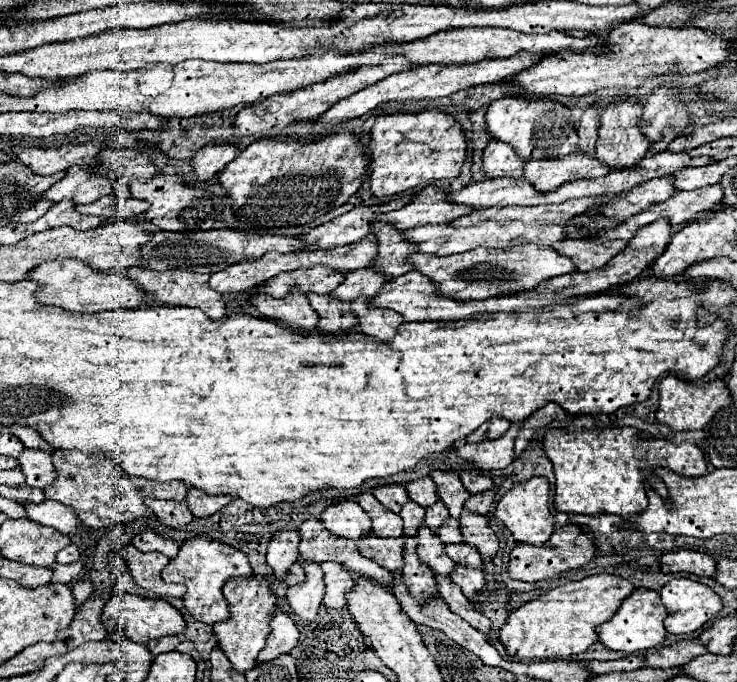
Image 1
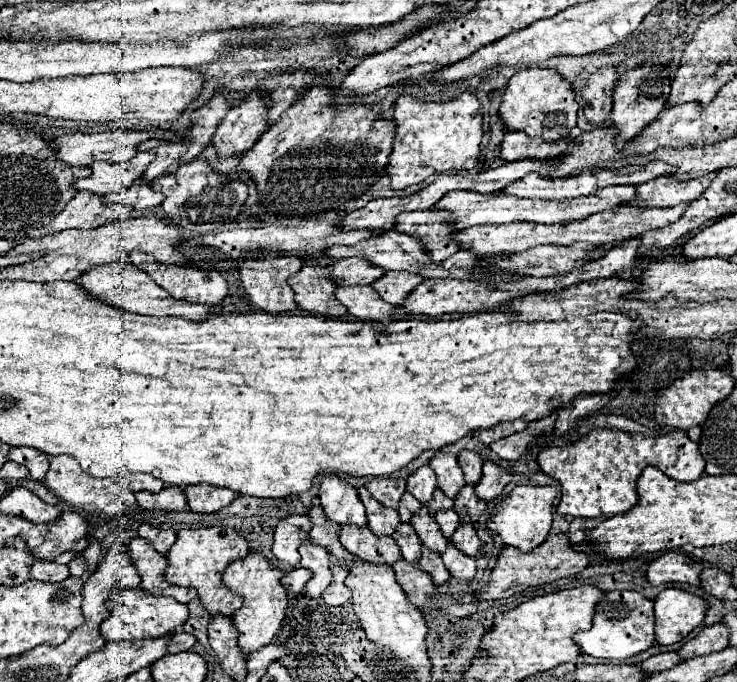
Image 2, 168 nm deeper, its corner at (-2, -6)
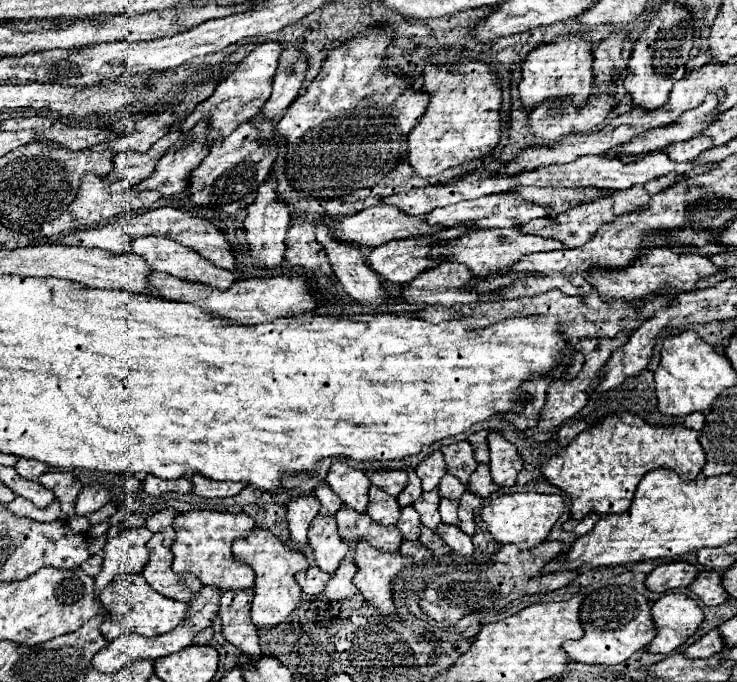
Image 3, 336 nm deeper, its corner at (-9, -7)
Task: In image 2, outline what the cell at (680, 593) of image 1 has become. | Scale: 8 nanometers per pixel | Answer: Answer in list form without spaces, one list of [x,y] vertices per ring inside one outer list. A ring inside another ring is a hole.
[[[663,589],[655,601],[655,641],[659,645],[681,643],[705,617],[705,599],[683,589]]]

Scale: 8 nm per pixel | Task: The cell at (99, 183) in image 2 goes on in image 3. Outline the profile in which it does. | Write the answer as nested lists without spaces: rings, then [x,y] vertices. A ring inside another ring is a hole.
[[[170,132],[158,142],[152,144],[152,148],[144,154],[140,152],[124,152],[114,156],[114,170],[104,176],[108,182],[118,182],[126,178],[146,178],[152,174],[152,168],[156,166],[156,160],[166,154],[168,148],[174,146],[174,142],[180,138],[180,132]]]

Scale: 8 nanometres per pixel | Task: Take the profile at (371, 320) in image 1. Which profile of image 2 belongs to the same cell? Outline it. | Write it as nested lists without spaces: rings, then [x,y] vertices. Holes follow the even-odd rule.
[[[337,285],[337,299],[347,307],[347,311],[359,321],[375,321],[375,323],[391,323],[395,307],[385,303],[371,285]]]

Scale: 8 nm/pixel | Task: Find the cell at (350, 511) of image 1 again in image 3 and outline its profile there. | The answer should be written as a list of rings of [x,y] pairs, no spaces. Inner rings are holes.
[[[332,464],[326,476],[326,484],[332,488],[332,492],[352,510],[366,512],[368,508],[368,488],[370,480],[366,474],[358,468],[348,468],[348,464]]]

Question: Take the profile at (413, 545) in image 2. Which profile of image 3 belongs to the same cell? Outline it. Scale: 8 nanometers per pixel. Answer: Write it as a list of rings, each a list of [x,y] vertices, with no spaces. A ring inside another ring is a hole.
[[[402,508],[402,514],[400,514],[400,524],[396,524],[398,528],[400,528],[400,532],[404,534],[404,538],[406,540],[418,540],[420,538],[420,528],[422,528],[422,524],[420,524],[420,516],[418,516],[418,512],[414,510],[414,508]]]

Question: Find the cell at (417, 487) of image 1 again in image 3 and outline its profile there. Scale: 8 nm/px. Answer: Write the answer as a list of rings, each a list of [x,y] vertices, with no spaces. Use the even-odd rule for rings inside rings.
[[[434,452],[426,460],[422,460],[416,468],[416,474],[422,480],[422,490],[424,492],[434,490],[438,486],[438,482],[442,480],[442,476],[446,474],[446,464],[444,464],[442,452]]]

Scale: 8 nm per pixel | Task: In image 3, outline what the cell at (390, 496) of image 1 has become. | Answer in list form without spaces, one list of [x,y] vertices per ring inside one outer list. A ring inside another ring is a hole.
[[[374,470],[374,472],[368,472],[368,478],[374,486],[378,486],[390,496],[398,496],[408,482],[406,472],[402,470]]]

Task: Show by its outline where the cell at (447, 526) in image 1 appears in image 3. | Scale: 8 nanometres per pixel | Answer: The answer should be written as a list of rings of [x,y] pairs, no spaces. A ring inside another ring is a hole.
[[[442,500],[440,502],[440,516],[442,516],[442,522],[450,524],[450,526],[458,526],[458,504],[452,502],[452,500]]]

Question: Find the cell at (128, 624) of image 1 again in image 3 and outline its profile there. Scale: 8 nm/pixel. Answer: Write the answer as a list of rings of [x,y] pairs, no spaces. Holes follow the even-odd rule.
[[[124,574],[124,576],[118,576],[110,586],[106,586],[106,590],[100,592],[100,602],[106,606],[108,614],[110,614],[110,620],[106,620],[100,630],[102,630],[102,636],[112,642],[116,640],[118,636],[124,636],[124,634],[130,634],[130,632],[136,632],[140,636],[160,636],[160,634],[166,634],[170,632],[172,628],[176,628],[184,616],[186,616],[186,610],[188,606],[184,602],[176,602],[176,600],[170,600],[166,596],[160,596],[158,592],[154,592],[148,582],[144,580],[142,574]]]

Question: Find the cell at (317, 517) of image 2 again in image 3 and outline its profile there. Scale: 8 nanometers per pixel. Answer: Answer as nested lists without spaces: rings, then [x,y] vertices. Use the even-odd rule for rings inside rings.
[[[324,484],[324,486],[318,486],[316,488],[316,498],[320,500],[320,514],[322,516],[334,516],[340,508],[342,508],[342,504],[340,504],[340,498]]]

